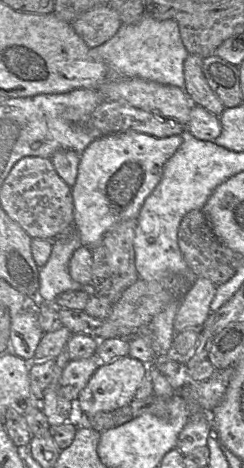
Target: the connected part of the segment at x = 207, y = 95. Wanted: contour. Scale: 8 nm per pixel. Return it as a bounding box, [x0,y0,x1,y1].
[183,54,225,117]

